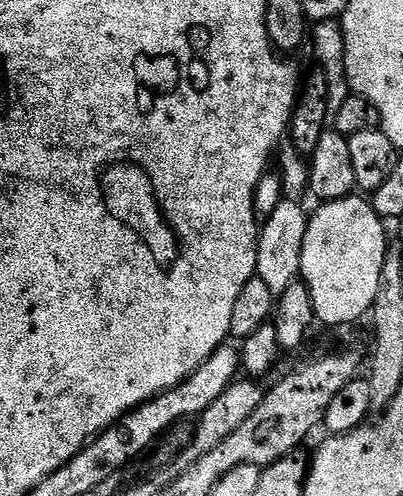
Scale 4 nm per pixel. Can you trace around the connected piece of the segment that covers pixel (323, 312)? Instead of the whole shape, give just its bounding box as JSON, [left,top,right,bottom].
[300,197,386,327]

